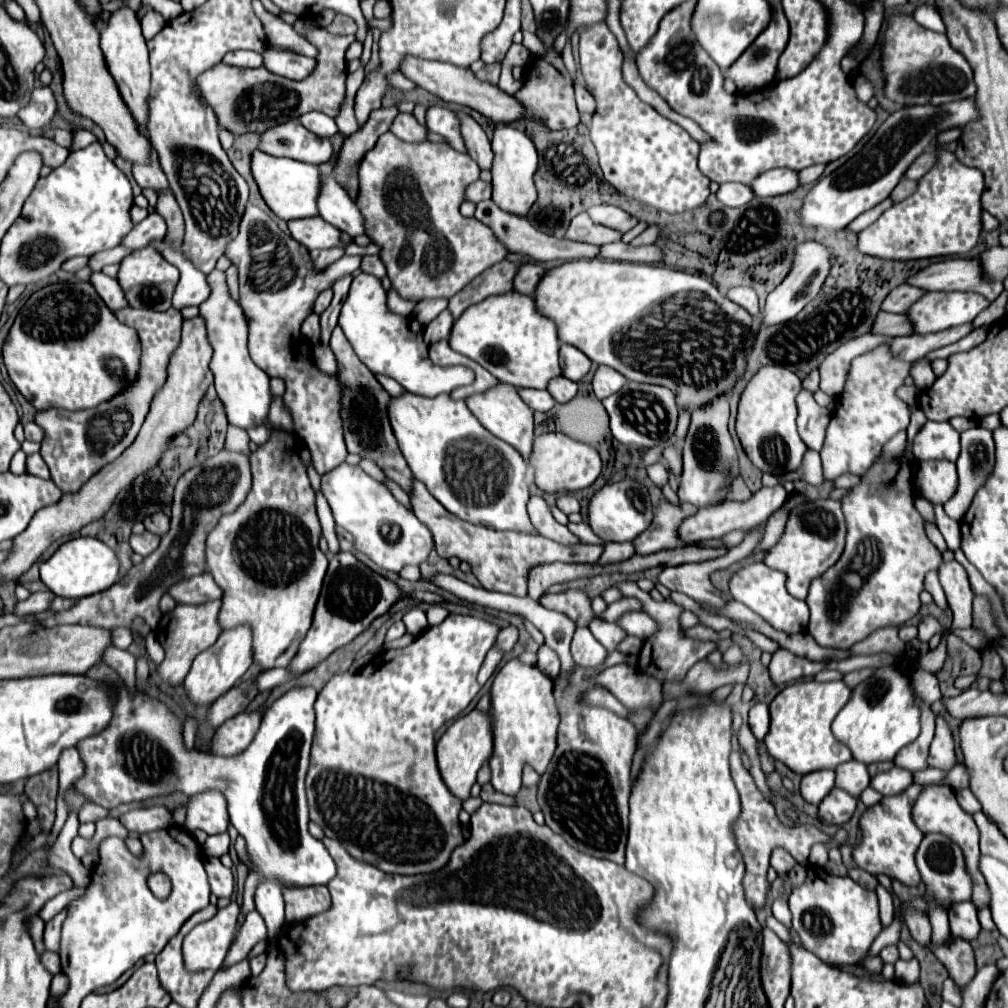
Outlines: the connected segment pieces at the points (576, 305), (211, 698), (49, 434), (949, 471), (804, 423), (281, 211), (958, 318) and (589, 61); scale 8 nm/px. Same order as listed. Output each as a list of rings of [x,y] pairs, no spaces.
[[[599,258],[571,260],[549,270],[547,276],[543,276],[543,284],[539,284],[539,292],[535,292],[533,298],[537,312],[555,322],[561,342],[579,348],[585,356],[589,356],[589,360],[597,364],[615,368],[627,380],[671,388],[677,396],[679,408],[695,410],[715,400],[719,394],[731,390],[745,372],[747,356],[753,350],[753,318],[741,306],[721,296],[715,284],[703,276],[669,266],[609,262]]]
[[[241,624],[239,628],[229,628],[227,632],[221,632],[217,642],[193,660],[193,666],[185,678],[185,688],[187,688],[189,698],[197,704],[215,702],[221,694],[225,694],[229,688],[233,688],[237,680],[241,680],[241,676],[249,670],[251,664],[253,664],[253,660],[251,660],[251,628]]]
[[[121,308],[115,312],[119,322],[133,326],[139,334],[141,342],[141,360],[139,360],[139,380],[131,384],[127,392],[113,396],[107,404],[99,404],[99,408],[87,408],[83,412],[63,412],[63,408],[47,408],[35,414],[35,424],[43,430],[41,456],[51,470],[51,480],[63,492],[77,492],[93,474],[97,474],[103,466],[113,462],[125,448],[135,440],[155,392],[165,384],[167,364],[181,338],[183,316],[179,310],[169,308],[165,312],[155,310],[135,310]]]
[[[947,460],[919,462],[913,474],[915,490],[931,504],[943,506],[957,488],[957,468]]]
[[[801,388],[797,396],[797,408],[799,408],[799,436],[805,440],[805,444],[813,450],[821,450],[823,438],[825,438],[825,428],[831,420],[831,414],[827,408],[821,408],[813,400],[813,392]]]
[[[255,150],[251,154],[251,174],[255,176],[255,182],[265,204],[271,208],[275,216],[283,220],[317,216],[317,196],[321,188],[321,172],[317,166],[295,162],[291,158],[269,156],[261,150]]]
[[[927,292],[923,300],[917,300],[907,318],[915,326],[913,334],[933,334],[975,320],[989,302],[977,292]]]
[[[605,22],[587,26],[581,34],[579,54],[581,72],[597,100],[591,122],[591,140],[597,148],[605,180],[625,196],[669,214],[679,214],[703,204],[709,196],[711,180],[697,168],[699,142],[695,142],[679,124],[663,118],[653,106],[641,102],[635,90],[623,82],[623,54]]]

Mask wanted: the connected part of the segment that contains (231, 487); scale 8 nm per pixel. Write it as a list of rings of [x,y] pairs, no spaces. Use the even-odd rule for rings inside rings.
[[[225,448],[209,458],[207,462],[203,462],[201,468],[191,468],[187,470],[177,486],[175,486],[175,496],[173,496],[173,516],[171,516],[171,528],[169,532],[163,536],[161,546],[147,556],[141,564],[135,564],[121,580],[117,580],[115,586],[107,588],[107,592],[97,592],[95,596],[87,596],[81,598],[73,608],[59,612],[55,618],[49,618],[43,622],[43,626],[59,626],[59,624],[95,624],[97,628],[117,628],[117,626],[125,626],[131,628],[133,620],[137,616],[141,616],[143,620],[147,620],[149,626],[157,626],[161,614],[157,614],[157,602],[161,600],[161,596],[167,592],[167,588],[171,588],[171,584],[177,584],[179,580],[187,580],[191,576],[199,576],[207,570],[205,564],[205,540],[207,534],[211,532],[211,528],[215,528],[215,522],[219,522],[219,518],[227,512],[235,512],[237,506],[245,500],[247,492],[251,490],[251,470],[249,470],[249,458],[243,454],[235,454],[235,452],[227,452]]]

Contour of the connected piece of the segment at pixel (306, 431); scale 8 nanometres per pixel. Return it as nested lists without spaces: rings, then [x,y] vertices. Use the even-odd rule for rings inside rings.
[[[251,204],[243,214],[239,236],[227,246],[225,256],[239,270],[239,304],[249,324],[251,360],[267,376],[285,380],[283,406],[293,418],[295,432],[309,446],[315,470],[325,474],[347,456],[343,420],[339,418],[339,380],[335,380],[335,374],[325,374],[317,368],[313,344],[301,334],[301,324],[313,312],[319,292],[359,270],[361,256],[343,256],[325,270],[315,270],[309,250],[283,234],[269,214]]]

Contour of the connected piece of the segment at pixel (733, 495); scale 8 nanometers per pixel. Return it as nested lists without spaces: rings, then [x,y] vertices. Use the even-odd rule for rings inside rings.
[[[737,476],[737,478],[731,482],[731,492],[727,492],[727,496],[725,496],[723,500],[719,500],[719,504],[721,504],[721,502],[727,502],[727,500],[743,502],[743,500],[749,500],[749,498],[751,498],[751,490],[745,486],[743,478]]]

